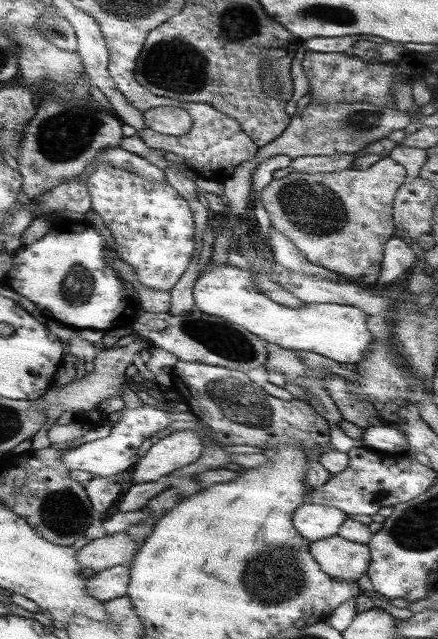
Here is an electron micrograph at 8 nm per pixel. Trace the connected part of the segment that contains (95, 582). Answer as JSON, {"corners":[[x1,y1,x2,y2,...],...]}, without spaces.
{"corners":[[116,565,86,580,87,595,103,603,124,597,128,592,131,565]]}

